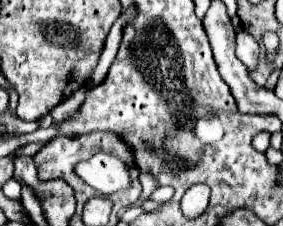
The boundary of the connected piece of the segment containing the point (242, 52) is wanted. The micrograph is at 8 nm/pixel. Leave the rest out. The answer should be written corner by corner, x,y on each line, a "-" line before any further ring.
245,30
237,32
237,58
247,66
247,70
255,70
257,68
257,60
259,60
259,44
257,40
247,34

